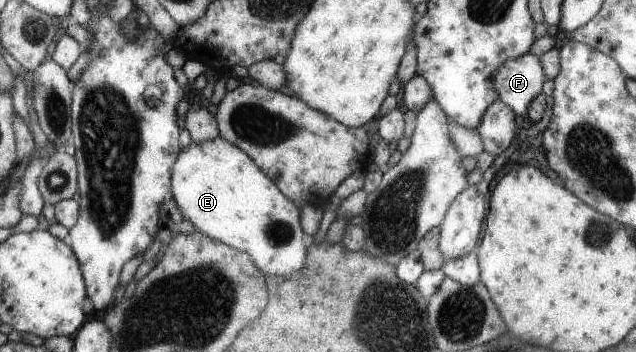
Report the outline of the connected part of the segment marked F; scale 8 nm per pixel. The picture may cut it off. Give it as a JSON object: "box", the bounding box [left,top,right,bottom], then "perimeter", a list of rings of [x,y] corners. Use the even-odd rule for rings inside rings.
{"box":[493,53,546,116],"perimeter":[[[527,53],[521,58],[507,59],[493,80],[498,100],[510,107],[514,115],[525,116],[530,102],[541,91],[546,73],[538,57]]]}

